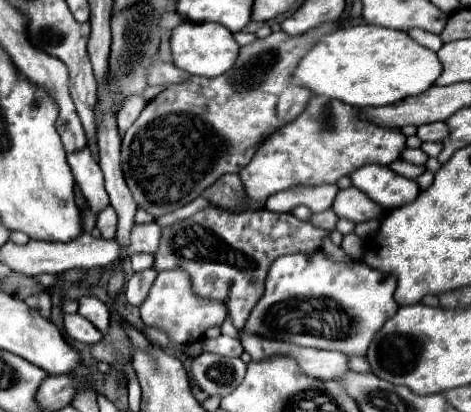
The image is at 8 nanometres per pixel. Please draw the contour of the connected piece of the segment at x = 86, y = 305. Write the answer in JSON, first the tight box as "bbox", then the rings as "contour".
{"bbox":[79,297,109,333],"contour":[[[83,297],[79,301],[79,313],[85,319],[89,319],[101,333],[107,331],[107,327],[109,327],[109,309],[99,299],[95,299],[95,297]]]}

